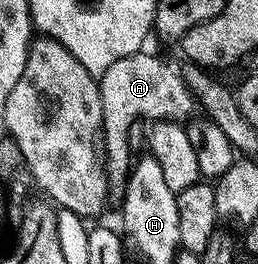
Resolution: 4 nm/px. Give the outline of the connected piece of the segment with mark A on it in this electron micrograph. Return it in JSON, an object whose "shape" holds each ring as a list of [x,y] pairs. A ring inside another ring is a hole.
{"shape":[[[149,51],[132,53],[111,63],[107,71],[99,75],[102,99],[103,153],[107,157],[117,149],[121,153],[121,133],[131,133],[137,116],[153,120],[172,120],[178,123],[188,120],[195,109],[195,97],[180,72],[163,60],[152,57]]]}

